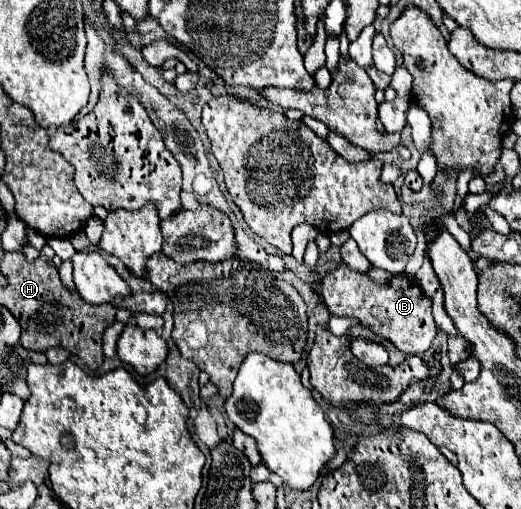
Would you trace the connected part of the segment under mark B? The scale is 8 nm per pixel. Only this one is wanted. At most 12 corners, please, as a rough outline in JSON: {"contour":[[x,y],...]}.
{"contour":[[341,263],[323,277],[333,315],[409,355],[437,333],[413,277],[377,285]]}

